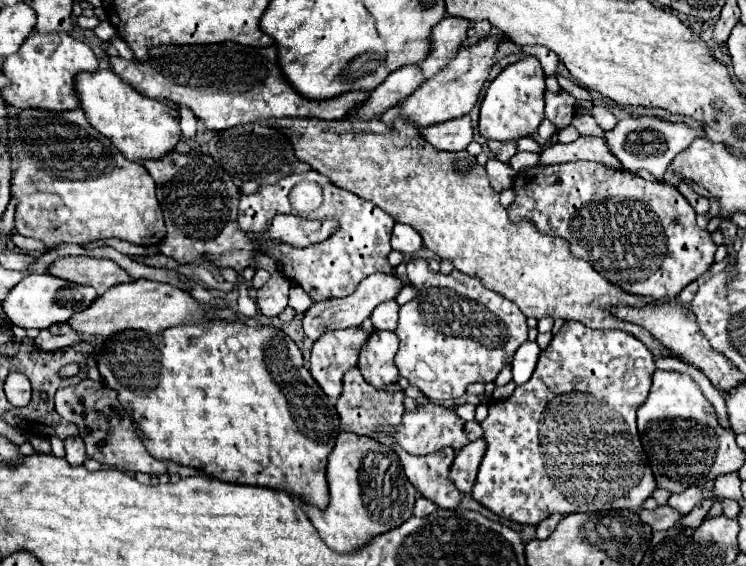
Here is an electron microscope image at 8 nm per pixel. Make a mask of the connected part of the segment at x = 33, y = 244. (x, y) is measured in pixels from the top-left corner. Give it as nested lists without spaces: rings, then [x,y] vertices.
[[[18,233],[12,235],[12,241],[14,241],[14,245],[16,245],[18,249],[22,249],[22,251],[26,251],[26,253],[32,253],[32,251],[44,253],[44,251],[46,251],[46,247],[44,247],[42,241],[36,241],[36,239],[30,239],[30,237],[24,237],[24,235],[18,235]]]

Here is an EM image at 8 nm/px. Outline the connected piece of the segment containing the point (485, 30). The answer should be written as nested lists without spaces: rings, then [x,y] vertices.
[[[476,21],[476,23],[470,27],[468,35],[470,35],[470,37],[478,37],[478,39],[484,39],[484,37],[490,33],[490,29],[492,29],[492,25],[490,25],[488,21]]]

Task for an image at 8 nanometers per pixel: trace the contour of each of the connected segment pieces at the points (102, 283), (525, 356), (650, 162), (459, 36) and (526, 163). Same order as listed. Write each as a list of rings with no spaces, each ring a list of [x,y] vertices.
[[[64,257],[54,261],[48,273],[78,285],[90,285],[96,289],[98,295],[106,293],[108,287],[114,287],[118,283],[136,281],[112,259],[98,259],[98,257]]]
[[[526,341],[524,345],[520,345],[520,349],[514,355],[512,361],[512,375],[514,375],[514,383],[522,385],[532,377],[532,371],[536,367],[540,355],[540,347],[534,341]]]
[[[640,115],[640,117],[626,117],[618,121],[618,125],[606,131],[604,137],[608,141],[610,151],[620,159],[624,169],[632,173],[638,173],[640,169],[648,169],[656,179],[662,181],[664,171],[668,163],[676,157],[676,153],[686,149],[696,137],[706,137],[706,133],[704,129],[692,129],[684,123],[672,123],[658,115]]]
[[[444,17],[430,35],[430,51],[424,61],[418,63],[420,71],[426,79],[434,77],[460,49],[462,41],[468,37],[466,31],[470,27],[468,19],[462,17]]]
[[[516,153],[512,157],[512,161],[510,161],[510,167],[514,171],[522,171],[522,169],[534,167],[538,161],[540,161],[540,155],[538,153]]]

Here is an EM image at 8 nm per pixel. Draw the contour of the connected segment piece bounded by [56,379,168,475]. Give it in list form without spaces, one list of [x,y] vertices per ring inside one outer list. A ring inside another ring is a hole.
[[[82,379],[78,385],[70,385],[64,389],[56,391],[56,411],[60,417],[68,419],[74,423],[80,431],[82,441],[86,443],[86,457],[96,459],[102,463],[102,467],[110,469],[120,469],[120,471],[142,471],[148,475],[164,475],[168,473],[166,463],[152,457],[128,417],[126,409],[116,401],[116,391],[106,387],[102,381],[92,381],[92,379]]]

